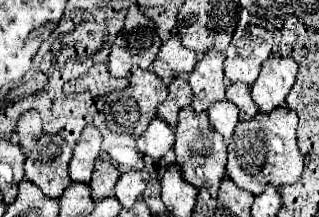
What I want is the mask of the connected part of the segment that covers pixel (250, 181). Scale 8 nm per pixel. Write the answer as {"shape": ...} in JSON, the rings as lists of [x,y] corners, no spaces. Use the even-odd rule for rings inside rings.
{"shape":[[[279,106],[267,114],[259,112],[249,122],[239,122],[235,134],[227,142],[227,176],[235,180],[239,188],[255,196],[261,194],[267,184],[295,184],[303,170],[303,154],[297,146],[297,120],[295,110]]]}

